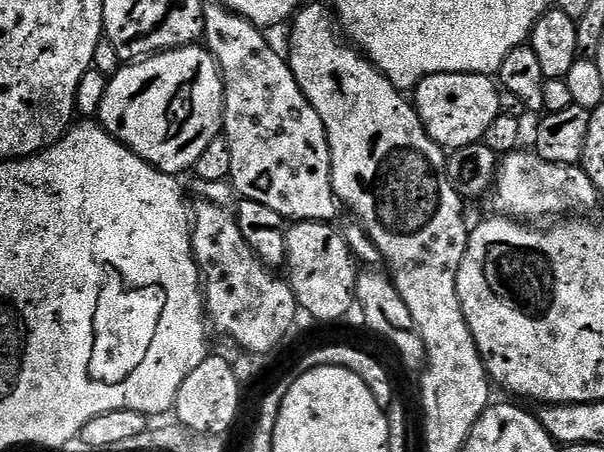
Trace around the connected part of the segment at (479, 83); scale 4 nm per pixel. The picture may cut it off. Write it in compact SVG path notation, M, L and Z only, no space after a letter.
M434 73L415 86L413 104L419 112L424 131L444 150L452 151L482 142L485 131L489 131L489 123L499 117L500 92L500 86L485 73Z

